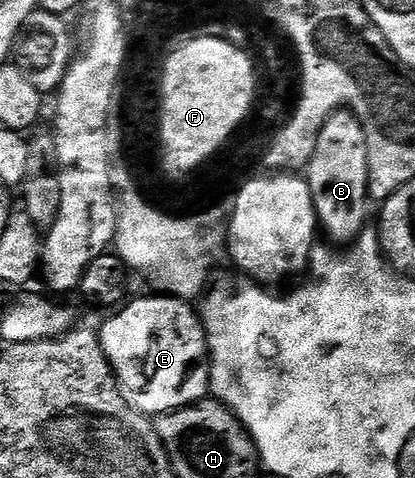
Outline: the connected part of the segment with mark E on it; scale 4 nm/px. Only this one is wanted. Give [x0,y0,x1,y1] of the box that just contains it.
[100,295,210,418]

